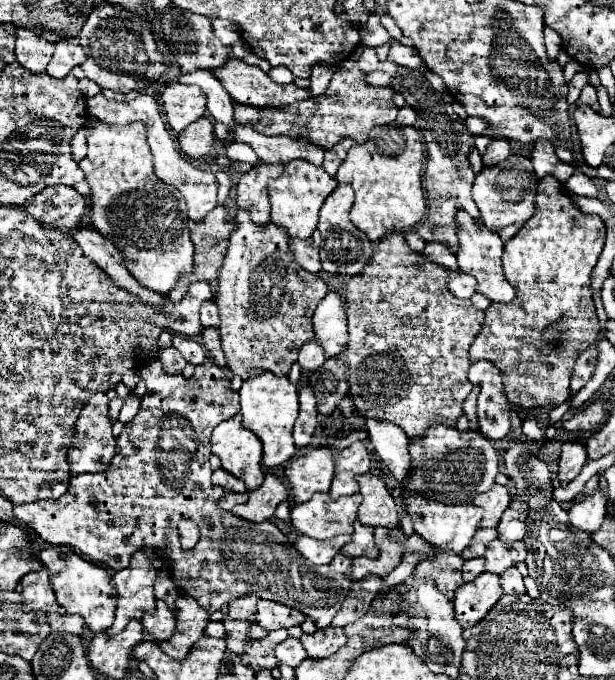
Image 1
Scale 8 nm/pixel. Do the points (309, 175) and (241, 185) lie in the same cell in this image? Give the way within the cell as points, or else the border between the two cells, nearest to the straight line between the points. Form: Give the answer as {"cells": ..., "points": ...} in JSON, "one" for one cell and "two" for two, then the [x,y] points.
{"cells":"two","points":[[270,221],[271,204],[269,201],[268,182],[272,181],[273,179],[280,178],[280,176],[284,173],[285,163]]}

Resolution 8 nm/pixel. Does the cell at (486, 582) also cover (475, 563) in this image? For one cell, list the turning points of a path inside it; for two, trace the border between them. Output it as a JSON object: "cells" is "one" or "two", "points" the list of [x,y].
{"cells":"two","points":[[465,582],[471,582],[472,580],[474,580],[474,578],[477,578],[480,574],[482,574],[482,572],[485,571]]}

